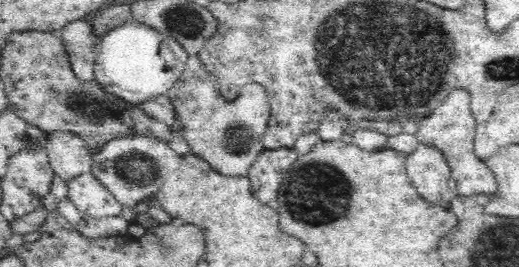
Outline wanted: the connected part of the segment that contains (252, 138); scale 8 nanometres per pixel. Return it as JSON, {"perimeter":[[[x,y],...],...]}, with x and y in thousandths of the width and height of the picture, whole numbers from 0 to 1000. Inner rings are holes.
{"perimeter":[[[364,210],[349,288],[322,360],[335,390],[345,498],[366,543],[370,577],[395,596],[428,655],[476,655],[495,588],[514,562],[505,513],[522,434],[522,386],[513,333],[497,311],[474,318],[451,378],[435,378],[422,322],[383,210]]]}

